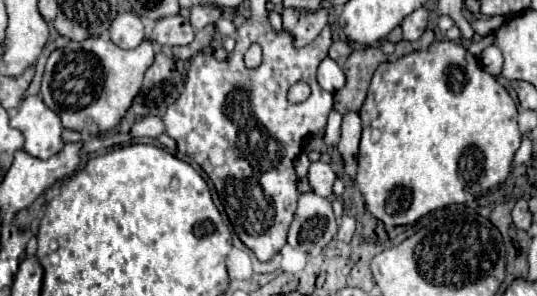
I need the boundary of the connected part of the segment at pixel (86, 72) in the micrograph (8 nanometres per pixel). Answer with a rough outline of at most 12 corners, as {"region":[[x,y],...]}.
{"region":[[149,40],[69,42],[47,60],[43,102],[65,128],[119,124],[153,64]]}

